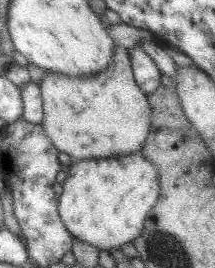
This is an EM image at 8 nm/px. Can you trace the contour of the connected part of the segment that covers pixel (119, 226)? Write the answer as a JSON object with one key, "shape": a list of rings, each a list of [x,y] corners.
{"shape":[[[140,150],[123,156],[111,158],[92,158],[91,160],[72,160],[67,176],[62,183],[58,199],[58,215],[71,237],[95,247],[97,251],[121,249],[123,244],[135,241],[143,230],[143,223],[149,210],[158,197],[158,174]]]}

